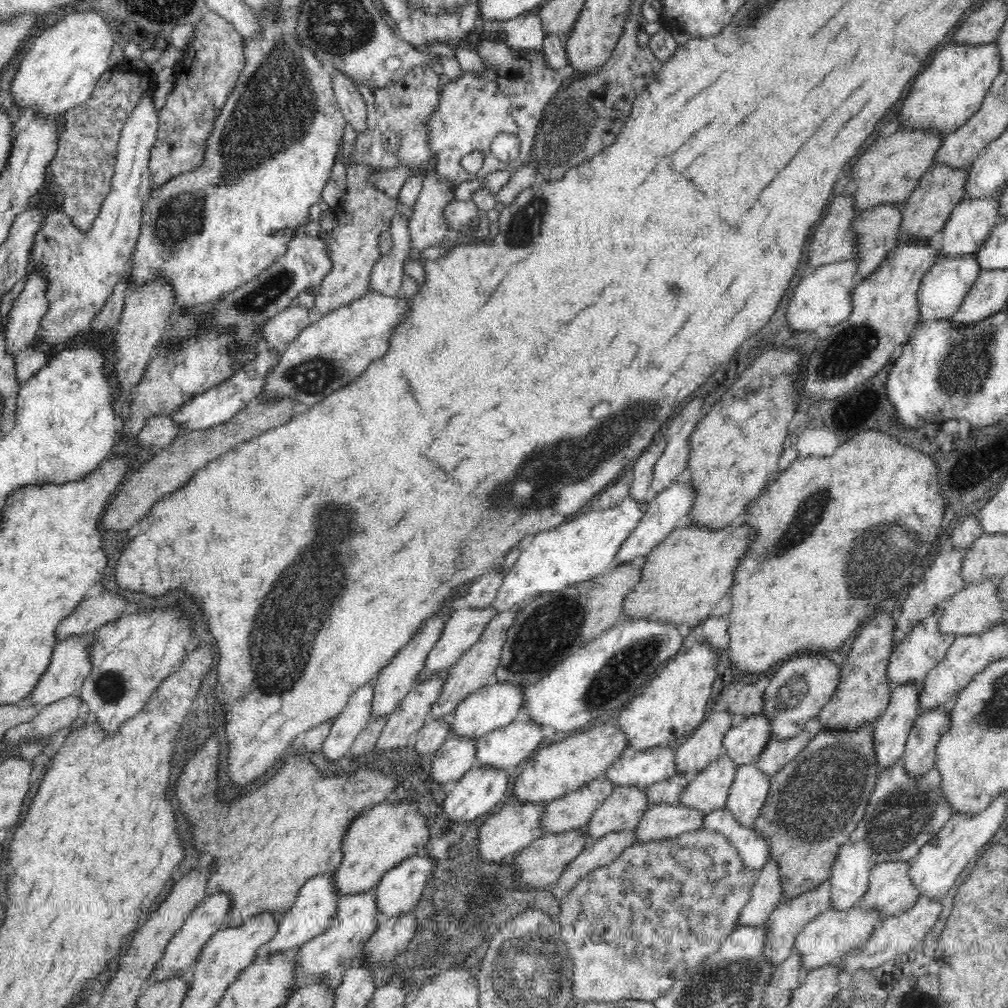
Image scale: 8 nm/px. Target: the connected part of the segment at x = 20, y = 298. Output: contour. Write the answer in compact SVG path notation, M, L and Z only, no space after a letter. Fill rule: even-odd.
M31 272L26 277L22 292L14 298L12 308L5 317L4 344L7 354L15 354L32 346L40 317L47 311L41 274Z

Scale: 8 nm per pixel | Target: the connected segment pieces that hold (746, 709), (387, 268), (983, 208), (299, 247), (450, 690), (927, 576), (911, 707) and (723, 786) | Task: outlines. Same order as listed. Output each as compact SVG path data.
M738 680L738 684L732 684L730 688L724 688L720 692L714 704L718 702L726 702L724 708L727 713L735 720L748 718L748 716L756 716L761 714L762 710L762 694L753 683L745 683Z
M398 212L392 216L389 224L392 249L388 254L381 255L380 260L370 269L367 280L368 292L392 298L402 295L400 286L402 286L404 276L404 264L410 260L421 262L419 252L414 252L409 246L407 219Z
M997 197L963 198L957 203L941 228L942 246L938 260L975 254L990 231L1001 222L996 200Z
M310 233L296 236L288 244L288 250L275 263L261 270L252 280L236 290L224 293L205 315L192 315L193 310L190 315L184 311L172 310L164 330L165 334L161 338L163 348L172 354L173 351L179 351L188 340L199 339L208 330L217 335L229 335L232 341L228 345L228 356L232 367L240 369L256 360L256 356L259 355L264 342L263 337L260 337L260 326L290 307L291 301L298 297L300 292L318 286L330 267L331 262L322 238Z
M517 607L495 614L494 618L487 622L478 640L449 668L444 674L445 679L438 700L431 705L429 714L431 718L447 718L451 712L468 696L486 687L488 678L495 674L495 668L499 661L500 651L504 644L505 634L512 624Z
M953 548L946 550L946 552L944 551L937 556L932 567L923 573L923 577L916 579L910 586L908 597L902 602L900 614L895 619L895 625L893 626L892 650L896 644L900 644L918 626L919 622L934 616L943 603L965 587L960 578L960 568L962 568L963 560L964 551L954 550Z
M911 684L893 689L884 713L873 722L878 775L902 760L909 730L918 717L919 690L920 687Z
M721 754L710 766L692 779L682 789L677 806L708 816L725 808L728 787L735 775L735 764Z

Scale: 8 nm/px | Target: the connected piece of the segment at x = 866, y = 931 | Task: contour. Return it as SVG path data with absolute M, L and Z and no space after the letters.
M857 906L845 912L820 914L794 937L791 949L796 957L800 957L800 969L807 974L810 970L834 965L843 954L866 943L875 926L880 924L879 919L876 913L860 911Z

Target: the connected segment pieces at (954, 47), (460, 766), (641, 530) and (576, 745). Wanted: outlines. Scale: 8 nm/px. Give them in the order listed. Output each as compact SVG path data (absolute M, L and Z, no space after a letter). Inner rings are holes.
M948 43L934 54L930 64L914 78L906 98L898 108L899 128L912 132L942 134L954 132L974 114L981 105L987 88L1001 74L995 43L982 46Z
M447 736L430 758L429 778L440 786L453 785L473 768L475 739L458 739Z
M682 479L673 483L667 490L651 495L636 528L620 545L613 565L624 566L624 564L635 564L644 560L657 544L662 543L674 529L683 524L692 499L692 488Z
M602 720L587 731L576 732L548 747L537 748L522 772L514 778L512 796L523 804L547 804L599 778L605 768L625 754L627 748L623 734L614 724Z

